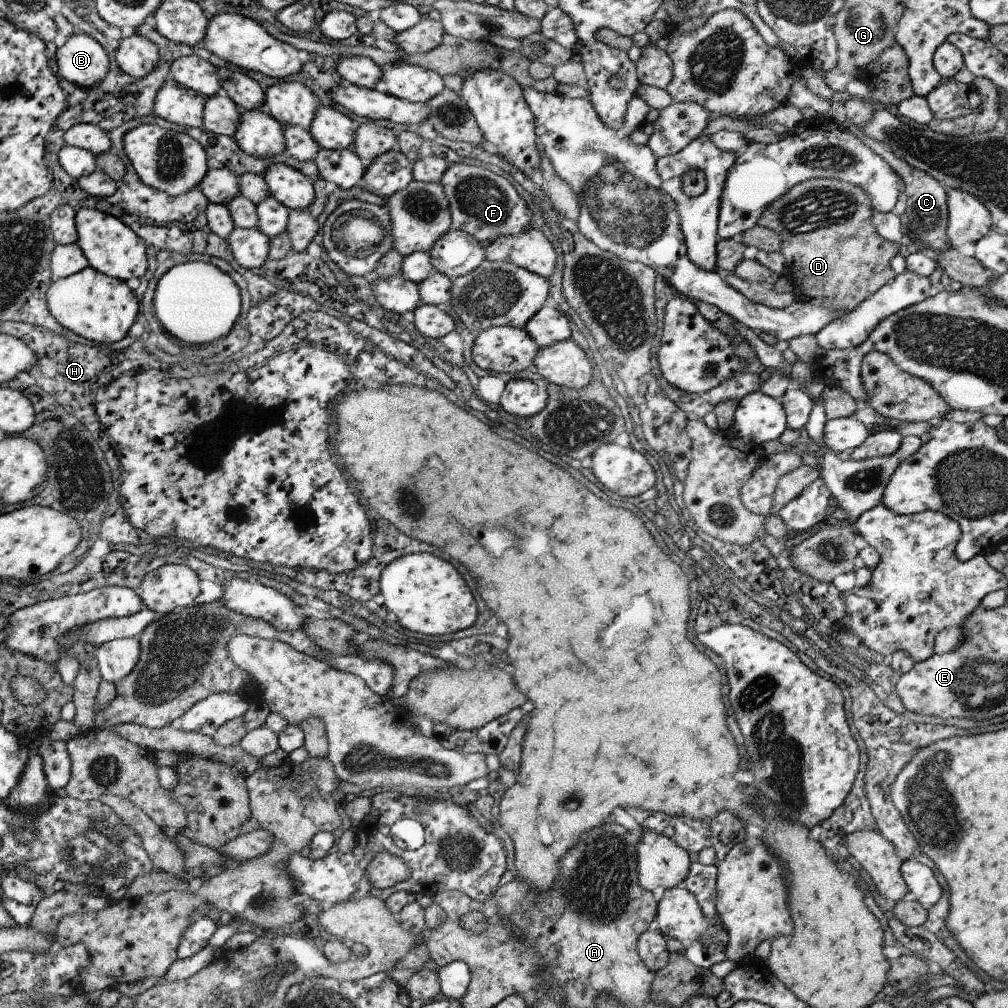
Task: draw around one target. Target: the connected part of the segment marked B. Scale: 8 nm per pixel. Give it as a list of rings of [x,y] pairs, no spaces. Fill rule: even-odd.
[[[86,33],[78,34],[65,38],[64,44],[56,51],[56,62],[60,66],[60,74],[80,87],[85,89],[94,87],[107,75],[109,71],[110,57],[106,54],[105,48],[100,46],[92,36]]]

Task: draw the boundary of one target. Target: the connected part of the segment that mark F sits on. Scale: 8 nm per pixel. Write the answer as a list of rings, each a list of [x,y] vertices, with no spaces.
[[[454,163],[439,183],[449,202],[451,228],[467,232],[483,245],[497,236],[515,235],[532,227],[532,211],[510,181],[482,166]]]

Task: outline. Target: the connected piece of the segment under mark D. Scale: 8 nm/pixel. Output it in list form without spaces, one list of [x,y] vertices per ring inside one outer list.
[[[818,177],[793,186],[769,204],[757,224],[781,236],[779,251],[787,262],[785,274],[794,286],[798,285],[804,294],[810,295],[811,301],[817,301],[828,309],[851,311],[896,276],[890,260],[898,254],[900,243],[886,240],[878,234],[872,222],[871,203],[871,197],[863,188],[838,179]]]

